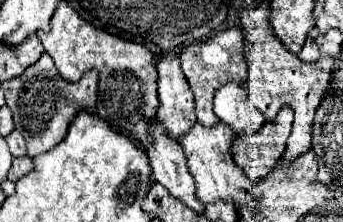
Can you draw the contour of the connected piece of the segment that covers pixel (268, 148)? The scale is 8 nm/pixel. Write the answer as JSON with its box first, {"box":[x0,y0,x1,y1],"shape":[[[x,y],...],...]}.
{"box":[231,107,293,185],"shape":[[[283,107],[273,123],[265,123],[257,135],[237,137],[231,155],[235,165],[241,167],[241,171],[247,175],[247,179],[257,185],[261,179],[265,179],[281,159],[285,151],[285,143],[291,135],[291,121],[293,111],[289,107]]]}

